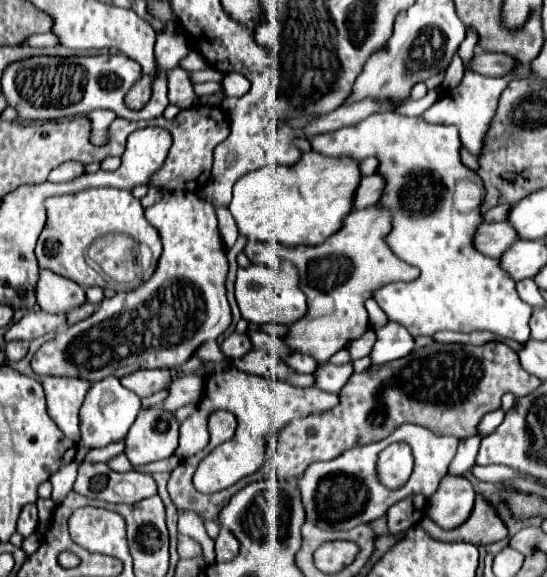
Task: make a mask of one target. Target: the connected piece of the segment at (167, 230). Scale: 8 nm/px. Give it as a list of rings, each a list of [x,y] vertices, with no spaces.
[[[171,191],[145,209],[145,217],[159,231],[163,243],[163,253],[153,277],[133,291],[103,299],[91,317],[59,331],[51,341],[41,345],[31,361],[35,373],[99,381],[107,375],[121,379],[139,369],[171,369],[185,363],[199,345],[209,339],[217,339],[221,331],[229,327],[231,307],[225,297],[227,257],[217,229],[215,207],[189,191]]]

